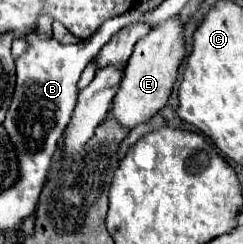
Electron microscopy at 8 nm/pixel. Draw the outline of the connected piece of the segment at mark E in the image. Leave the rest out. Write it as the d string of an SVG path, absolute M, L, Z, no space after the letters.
M175 18L151 28L147 38L141 38L135 44L133 54L127 62L127 70L123 72L119 92L115 94L111 110L109 110L123 128L133 130L139 124L149 122L167 104L167 98L175 84L177 68L179 68L183 56L185 56L183 24L179 24Z

